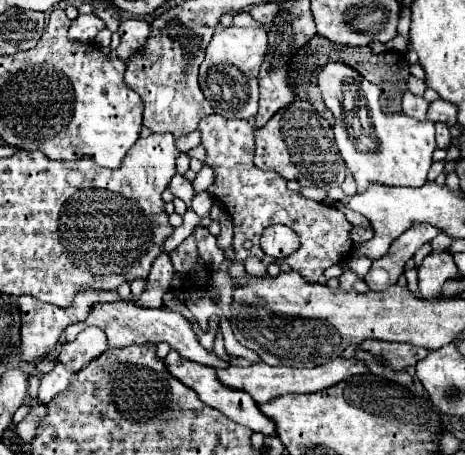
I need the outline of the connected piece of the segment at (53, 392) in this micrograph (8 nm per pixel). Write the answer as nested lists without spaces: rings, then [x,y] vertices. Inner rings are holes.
[[[56,363],[54,371],[42,375],[40,379],[40,389],[38,389],[38,399],[42,403],[48,403],[52,397],[56,397],[60,391],[64,391],[74,377],[72,371],[68,371],[62,363]]]

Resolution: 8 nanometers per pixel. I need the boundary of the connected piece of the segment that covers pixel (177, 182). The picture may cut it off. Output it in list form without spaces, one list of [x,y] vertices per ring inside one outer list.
[[[182,175],[172,177],[172,181],[170,181],[170,185],[168,185],[168,191],[172,191],[174,197],[180,197],[186,205],[190,205],[190,201],[192,201],[192,197],[194,197],[192,185],[190,185]]]

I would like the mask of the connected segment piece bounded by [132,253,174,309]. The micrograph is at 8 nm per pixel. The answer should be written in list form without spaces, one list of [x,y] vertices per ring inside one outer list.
[[[162,253],[150,269],[142,297],[132,297],[132,303],[140,305],[144,309],[146,307],[162,307],[162,295],[170,289],[172,273],[174,273],[174,267],[170,263],[170,257],[168,257],[168,253]]]

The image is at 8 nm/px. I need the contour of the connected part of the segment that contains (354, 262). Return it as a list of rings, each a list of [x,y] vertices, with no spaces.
[[[354,257],[354,259],[350,259],[348,265],[350,265],[350,269],[354,273],[358,273],[360,277],[364,277],[368,273],[370,265],[372,265],[372,259],[368,259],[368,257]]]

